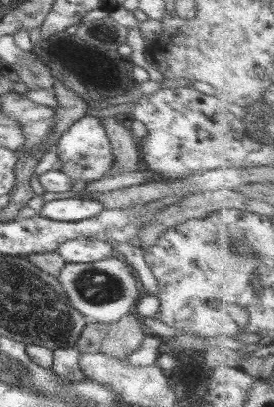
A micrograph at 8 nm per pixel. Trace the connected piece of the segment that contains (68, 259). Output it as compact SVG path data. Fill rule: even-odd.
M87 236L66 240L55 250L66 263L87 264L116 255L109 243Z

